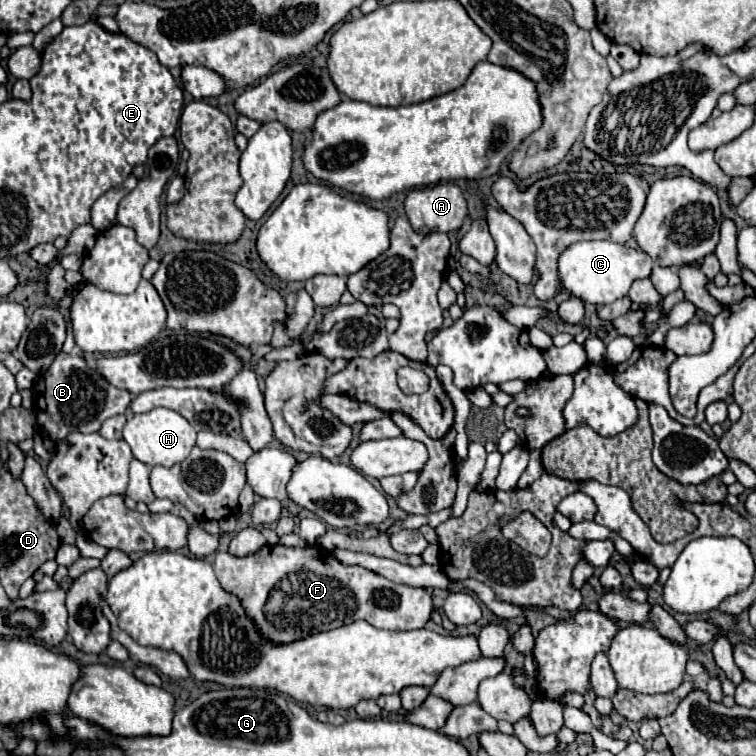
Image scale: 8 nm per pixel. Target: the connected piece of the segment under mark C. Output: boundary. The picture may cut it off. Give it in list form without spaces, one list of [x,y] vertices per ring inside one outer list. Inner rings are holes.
[[[578,241],[572,243],[558,259],[558,279],[562,289],[584,303],[606,305],[628,295],[632,281],[650,277],[654,261],[644,253],[614,241]]]

